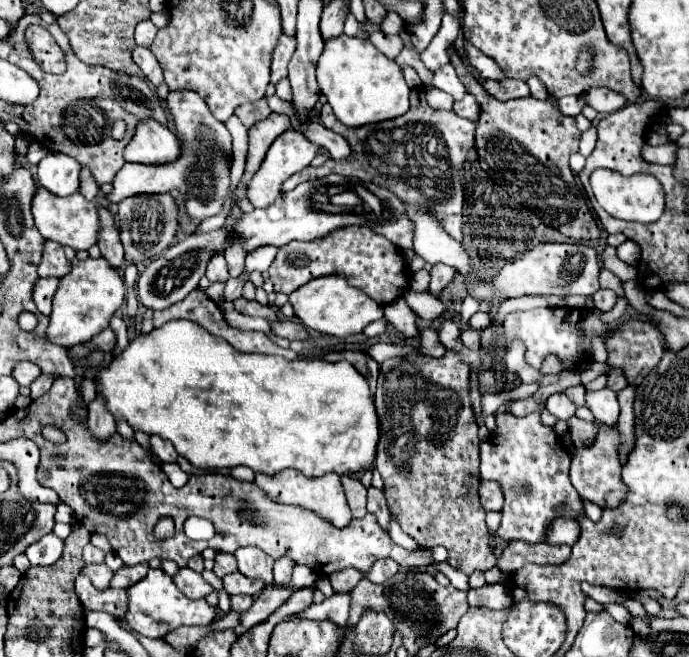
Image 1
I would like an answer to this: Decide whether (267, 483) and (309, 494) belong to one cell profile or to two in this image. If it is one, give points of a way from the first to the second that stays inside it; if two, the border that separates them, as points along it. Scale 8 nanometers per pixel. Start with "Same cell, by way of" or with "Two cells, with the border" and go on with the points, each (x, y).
Same cell, by way of (288, 485)

